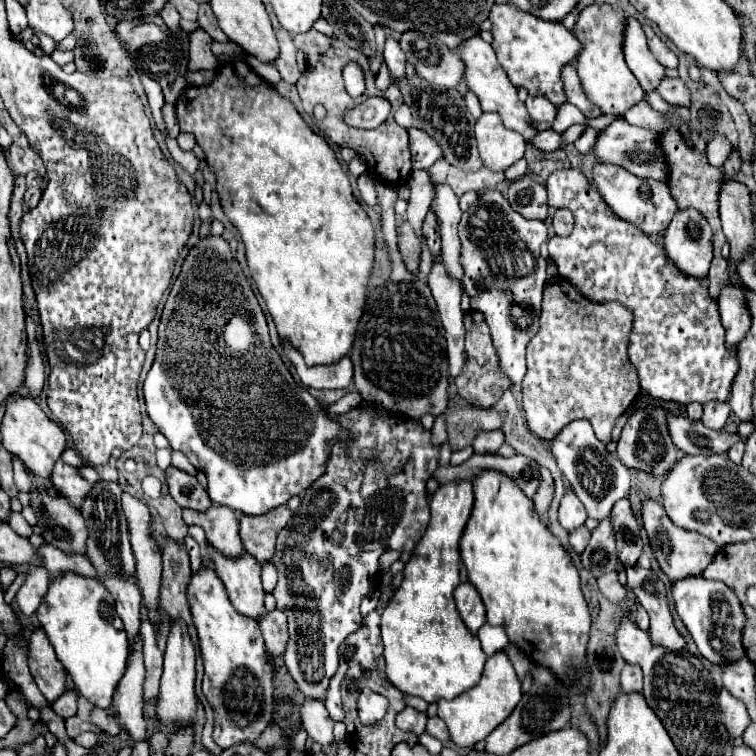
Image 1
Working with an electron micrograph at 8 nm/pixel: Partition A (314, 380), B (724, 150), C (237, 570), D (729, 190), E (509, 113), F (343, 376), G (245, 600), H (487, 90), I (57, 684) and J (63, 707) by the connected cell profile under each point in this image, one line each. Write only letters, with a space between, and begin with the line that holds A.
A F
B
C G
D
E H
I
J

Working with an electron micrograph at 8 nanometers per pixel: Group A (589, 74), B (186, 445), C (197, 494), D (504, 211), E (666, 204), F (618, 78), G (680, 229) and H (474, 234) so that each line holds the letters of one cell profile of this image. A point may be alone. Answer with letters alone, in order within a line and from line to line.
A F
B
C
D H
E
G

